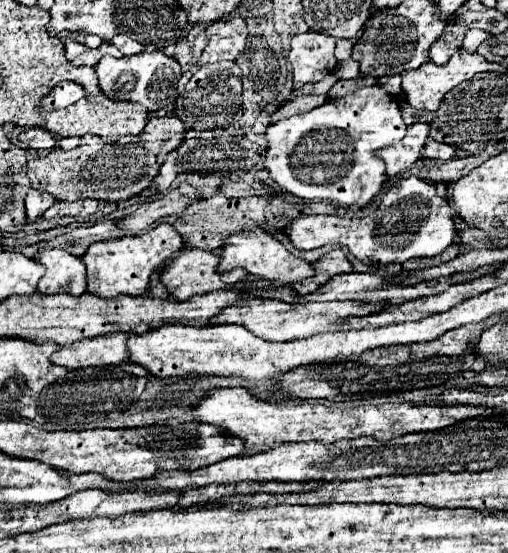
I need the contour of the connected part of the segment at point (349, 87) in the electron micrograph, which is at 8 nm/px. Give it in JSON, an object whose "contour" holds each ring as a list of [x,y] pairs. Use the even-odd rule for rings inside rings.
{"contour":[[[338,80],[334,86],[332,86],[332,90],[328,92],[328,98],[342,98],[344,94],[350,94],[350,92],[354,92],[358,88],[358,80]]]}

